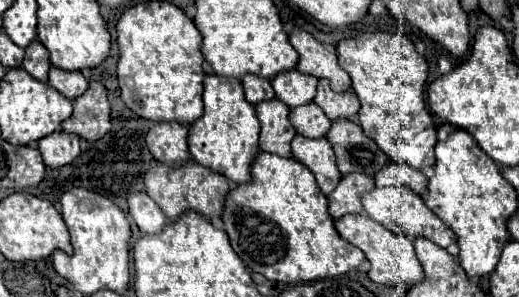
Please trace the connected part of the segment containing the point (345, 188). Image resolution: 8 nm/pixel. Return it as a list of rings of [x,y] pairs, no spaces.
[[[360,172],[342,174],[338,186],[328,196],[330,216],[336,220],[344,214],[360,214],[364,210],[360,202],[360,194],[370,188],[374,188],[374,180],[370,176],[360,174]]]

